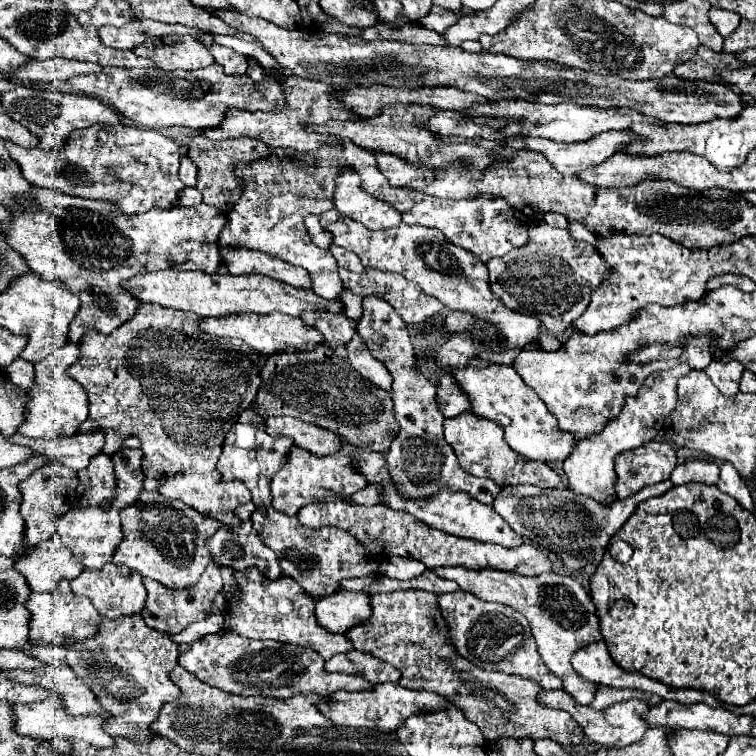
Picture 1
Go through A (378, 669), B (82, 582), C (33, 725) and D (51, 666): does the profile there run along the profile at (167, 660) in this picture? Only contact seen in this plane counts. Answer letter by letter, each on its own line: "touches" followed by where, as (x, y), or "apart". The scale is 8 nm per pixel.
A: apart
B: touches (128, 615)
C: touches (104, 730)
D: touches (83, 682)

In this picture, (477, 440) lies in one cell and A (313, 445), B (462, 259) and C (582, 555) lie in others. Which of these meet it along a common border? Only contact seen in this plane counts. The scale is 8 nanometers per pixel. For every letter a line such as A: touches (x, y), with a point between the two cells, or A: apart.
A: apart
B: touches (457, 415)
C: touches (531, 485)

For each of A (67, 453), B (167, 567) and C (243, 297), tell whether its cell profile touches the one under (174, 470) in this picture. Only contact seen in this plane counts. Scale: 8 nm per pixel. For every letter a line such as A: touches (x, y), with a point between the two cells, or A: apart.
A: touches (93, 431)
B: touches (190, 506)
C: touches (171, 308)

